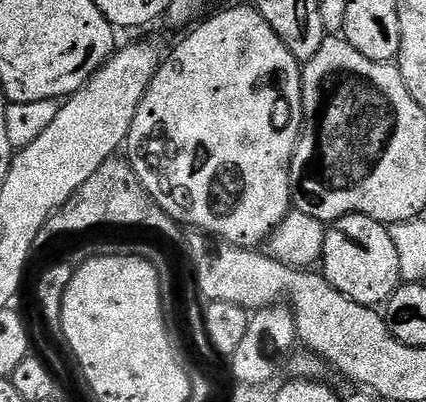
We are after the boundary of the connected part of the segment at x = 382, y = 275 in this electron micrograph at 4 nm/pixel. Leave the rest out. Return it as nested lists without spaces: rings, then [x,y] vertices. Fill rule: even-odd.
[[[345,214],[326,226],[320,273],[330,281],[332,288],[344,292],[348,300],[371,308],[386,303],[402,282],[399,253],[387,227],[363,214]]]

